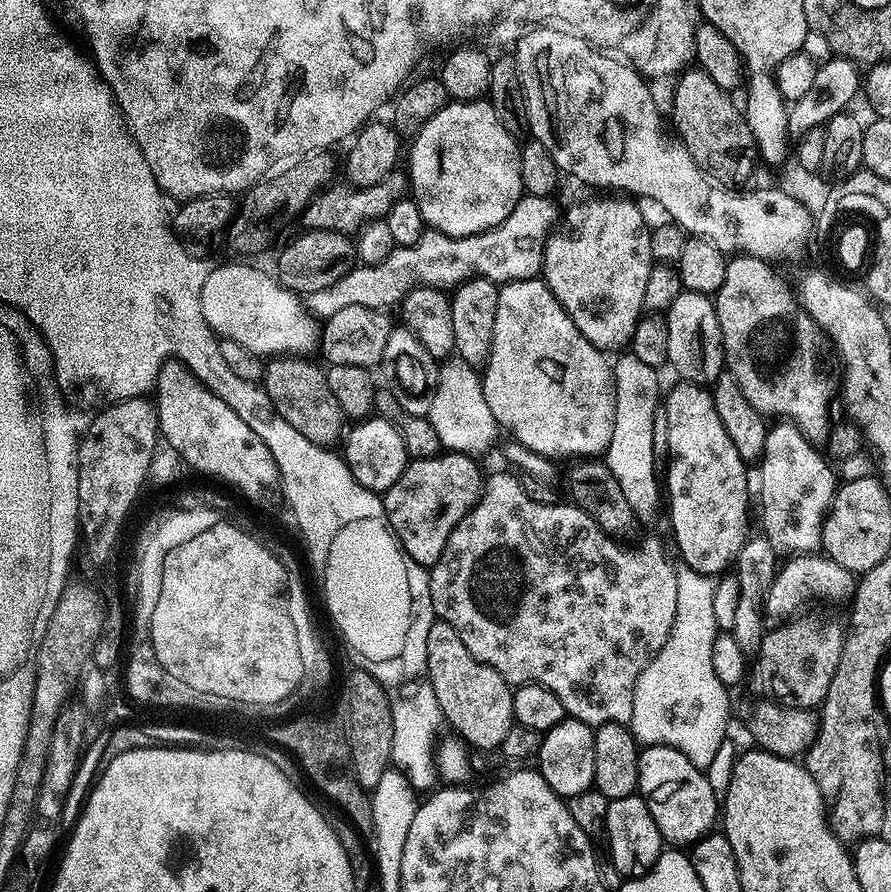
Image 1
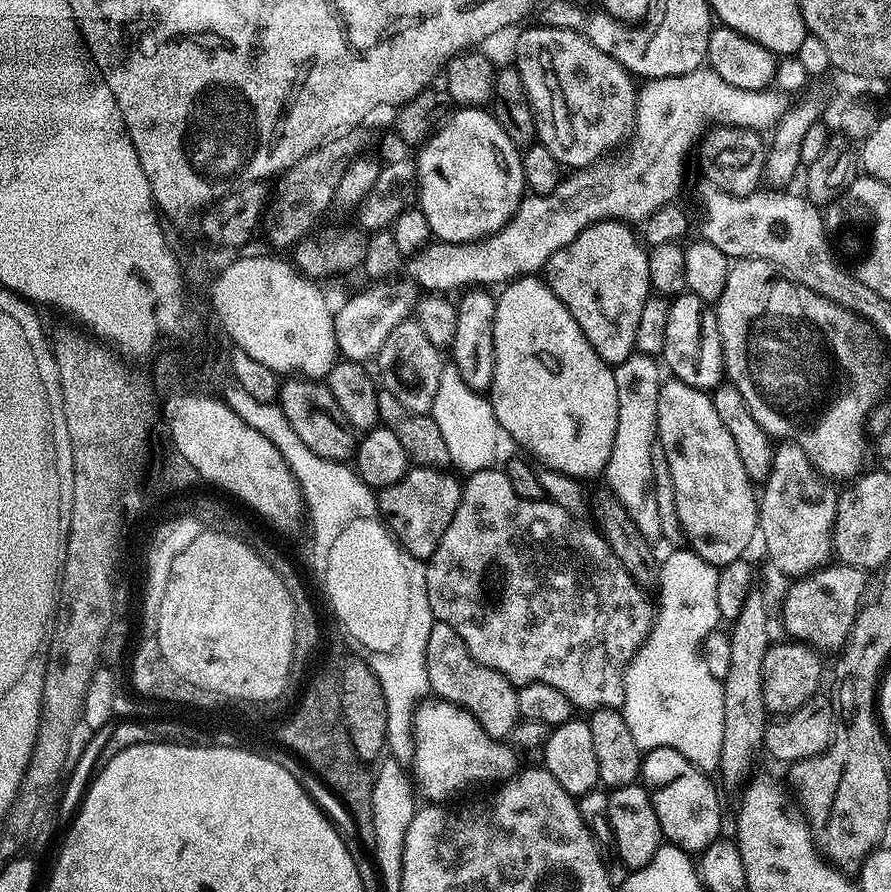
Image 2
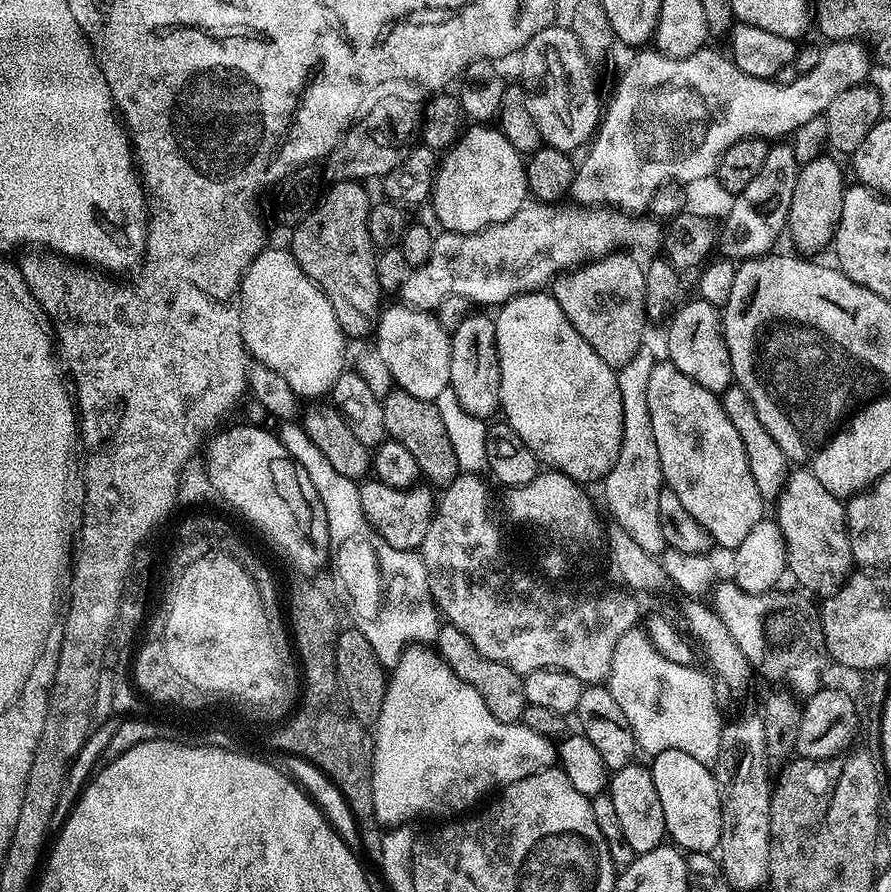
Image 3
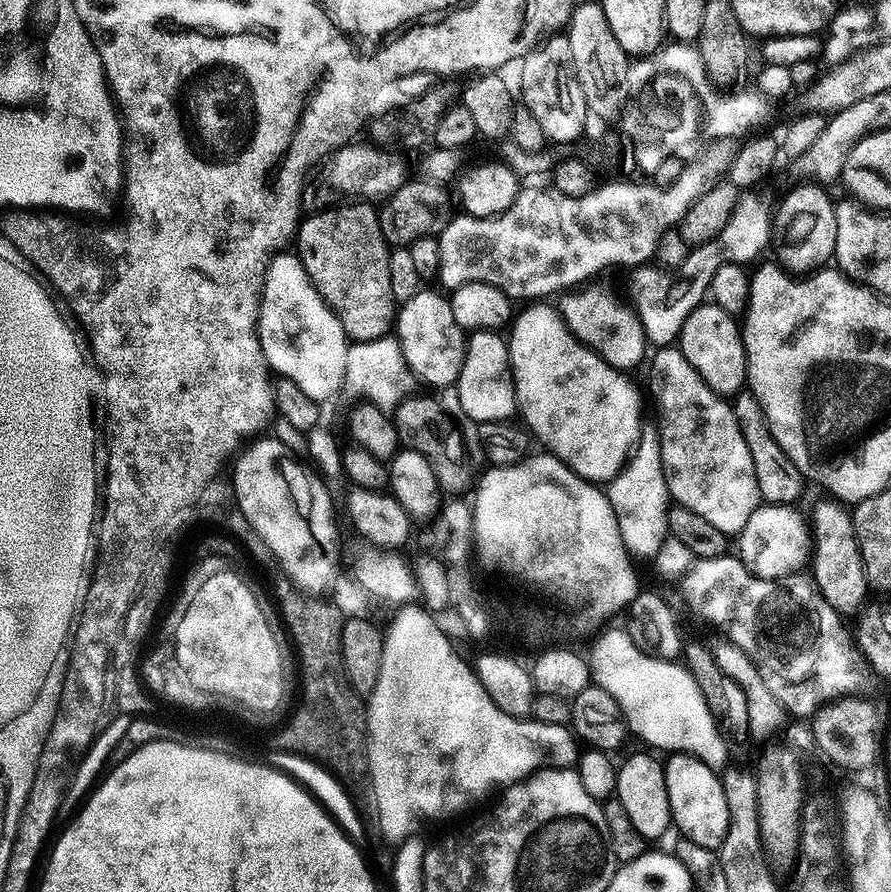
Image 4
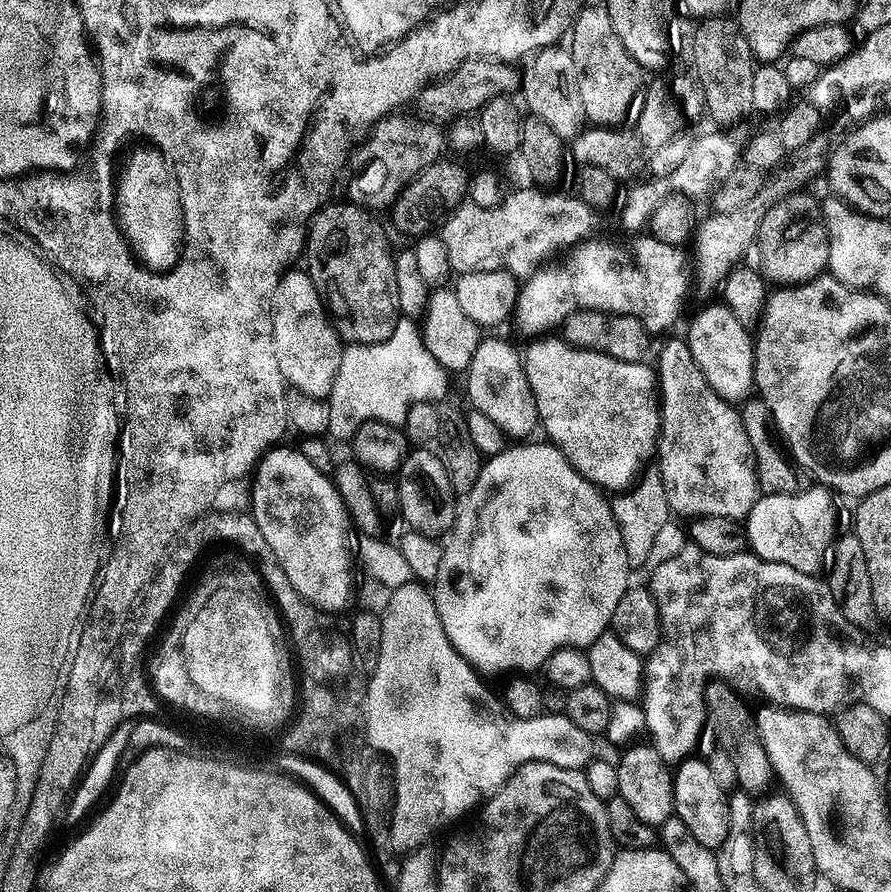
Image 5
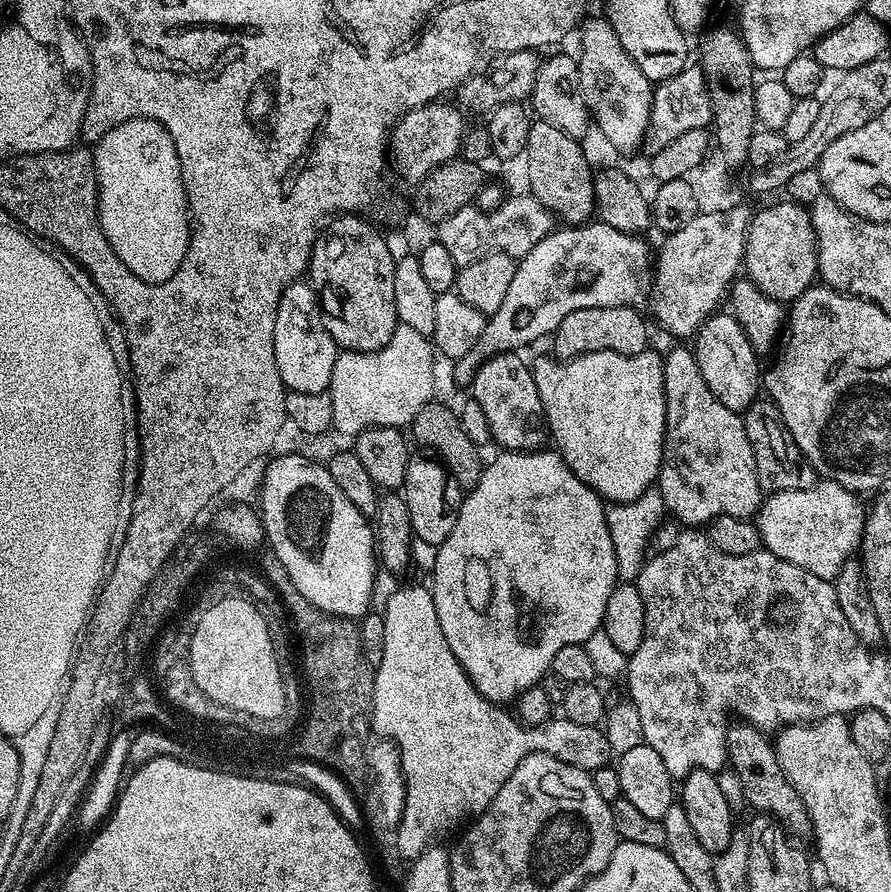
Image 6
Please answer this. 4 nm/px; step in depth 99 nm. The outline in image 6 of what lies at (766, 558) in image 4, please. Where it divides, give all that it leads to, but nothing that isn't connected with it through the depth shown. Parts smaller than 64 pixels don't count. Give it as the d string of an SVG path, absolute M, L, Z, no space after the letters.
M826 479L806 490L773 492L758 509L763 547L818 578L835 581L844 563L857 555L864 536L866 504L860 500L857 493Z

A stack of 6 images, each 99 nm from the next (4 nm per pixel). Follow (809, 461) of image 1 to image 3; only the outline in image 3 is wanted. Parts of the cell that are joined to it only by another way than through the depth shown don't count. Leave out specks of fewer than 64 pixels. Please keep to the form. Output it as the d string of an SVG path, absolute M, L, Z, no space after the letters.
M800 466L789 471L788 480L774 508L774 519L784 539L786 568L790 576L808 592L835 592L854 568L845 501L830 494L830 490L814 478L809 468Z

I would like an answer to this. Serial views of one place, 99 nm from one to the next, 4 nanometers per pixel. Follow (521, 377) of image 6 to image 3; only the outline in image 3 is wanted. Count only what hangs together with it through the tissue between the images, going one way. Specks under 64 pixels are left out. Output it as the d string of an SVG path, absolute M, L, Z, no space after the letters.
M473 311L451 333L452 353L450 354L450 387L457 395L458 402L467 414L487 421L488 416L497 415L500 406L500 371L498 370L498 350L496 349L496 322L491 315L483 316L483 311Z

